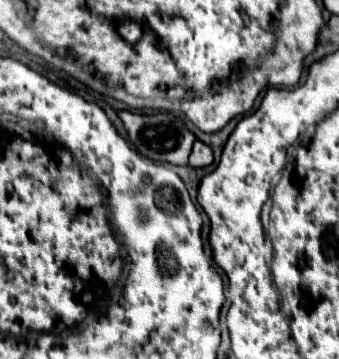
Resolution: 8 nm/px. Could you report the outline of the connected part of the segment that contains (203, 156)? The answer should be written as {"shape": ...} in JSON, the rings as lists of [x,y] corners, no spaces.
{"shape":[[[194,142],[194,148],[192,148],[192,154],[190,154],[190,166],[192,168],[200,168],[200,166],[210,166],[214,160],[212,156],[212,150],[210,146],[206,146],[204,142]]]}

